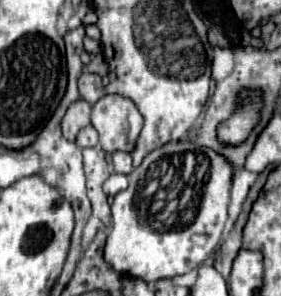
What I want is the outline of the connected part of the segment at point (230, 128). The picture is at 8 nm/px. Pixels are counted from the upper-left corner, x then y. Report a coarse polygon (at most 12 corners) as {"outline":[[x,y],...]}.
{"outline":[[260,94],[218,126],[220,142],[240,144],[260,118]]}

